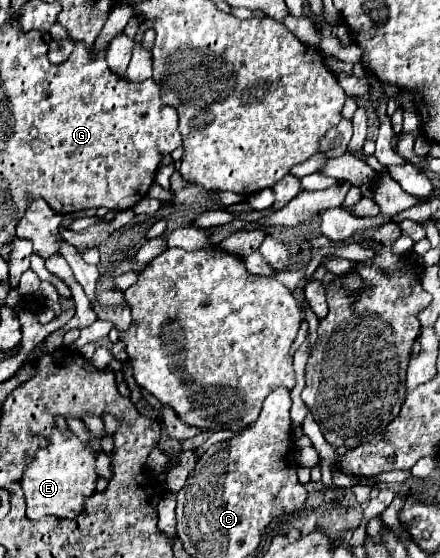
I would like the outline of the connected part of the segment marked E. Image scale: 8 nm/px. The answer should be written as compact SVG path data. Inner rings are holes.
M58 426L46 436L46 446L36 452L34 460L26 466L20 480L26 498L26 518L40 520L42 516L56 516L62 520L72 520L82 514L86 498L96 492L96 456L102 452L102 436L90 434L90 440L80 440L70 430L62 432Z

